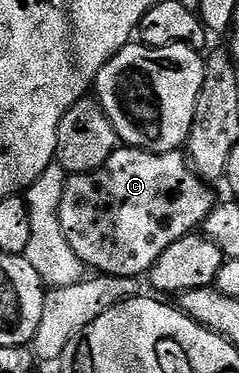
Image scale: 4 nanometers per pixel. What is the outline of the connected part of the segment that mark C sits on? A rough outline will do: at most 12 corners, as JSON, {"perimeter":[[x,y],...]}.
{"perimeter":[[123,146],[68,177],[84,267],[139,278],[217,202],[186,153]]}

